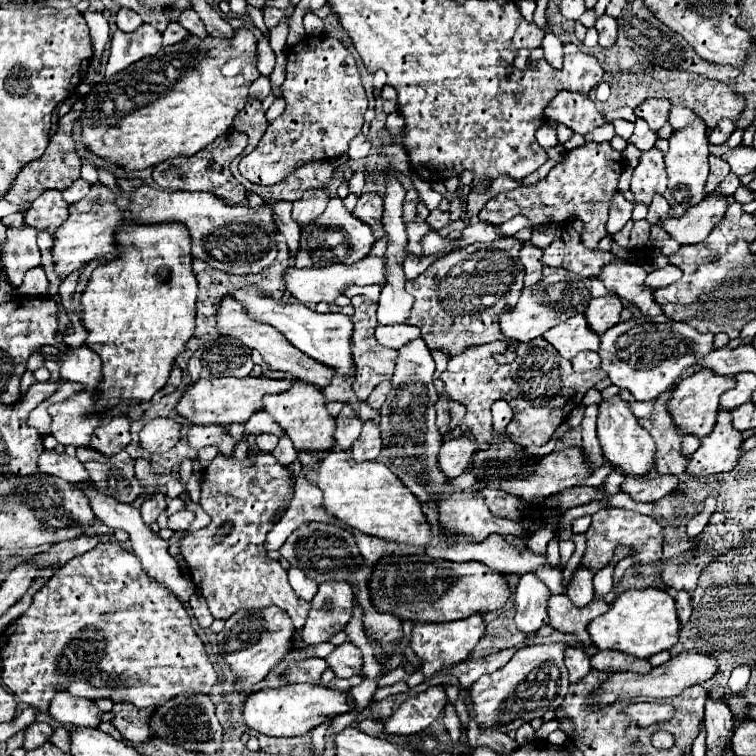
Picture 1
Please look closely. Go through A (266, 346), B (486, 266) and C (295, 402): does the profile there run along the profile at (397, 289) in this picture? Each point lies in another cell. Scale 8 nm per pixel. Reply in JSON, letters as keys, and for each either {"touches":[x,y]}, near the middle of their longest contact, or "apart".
{"A":"apart","B":{"touches":[412,297]},"C":"apart"}

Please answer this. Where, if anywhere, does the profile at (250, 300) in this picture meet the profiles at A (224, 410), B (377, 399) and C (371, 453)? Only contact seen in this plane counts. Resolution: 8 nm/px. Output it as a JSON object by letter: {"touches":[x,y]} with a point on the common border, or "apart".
{"A":"apart","B":{"touches":[372,407]},"C":{"touches":[371,419]}}

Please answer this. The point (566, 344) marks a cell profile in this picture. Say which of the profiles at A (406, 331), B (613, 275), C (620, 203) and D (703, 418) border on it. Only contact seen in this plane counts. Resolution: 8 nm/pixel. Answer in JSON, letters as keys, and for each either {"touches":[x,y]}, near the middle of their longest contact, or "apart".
{"A":"apart","B":"apart","C":"apart","D":"apart"}

